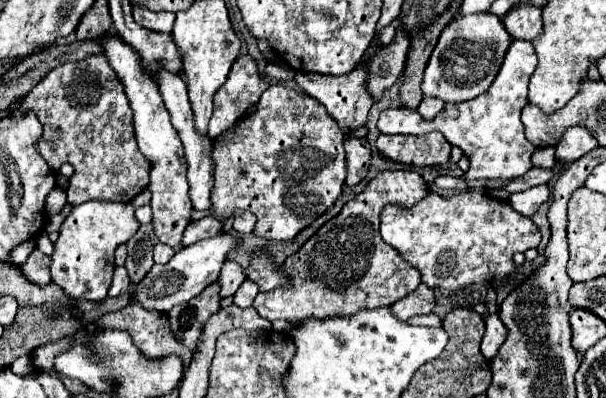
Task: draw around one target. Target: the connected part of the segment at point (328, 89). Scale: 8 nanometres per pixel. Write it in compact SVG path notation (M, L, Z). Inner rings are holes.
M377 34L373 36L363 60L355 66L353 72L345 74L345 76L331 76L331 74L311 74L311 72L297 72L295 74L295 82L313 98L317 98L325 108L327 112L337 118L339 126L343 132L355 128L355 126L361 126L367 122L367 114L369 114L369 108L373 104L373 98L369 96L369 90L367 90L367 80L369 80L369 70L367 70L367 64L371 62L373 54L381 48L379 44L379 38Z

